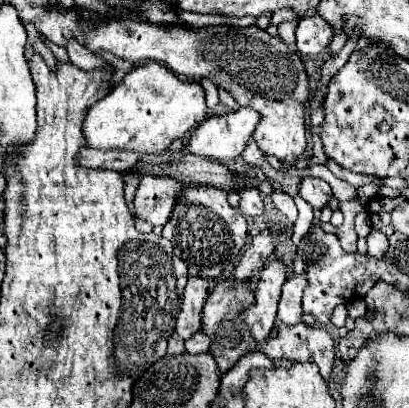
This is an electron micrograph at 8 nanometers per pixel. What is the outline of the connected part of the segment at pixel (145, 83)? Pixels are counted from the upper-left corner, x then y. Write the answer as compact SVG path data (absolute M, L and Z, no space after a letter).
M144 62L128 72L108 96L98 100L84 120L84 136L90 148L126 148L142 154L160 154L174 140L194 130L208 114L200 84L180 82L166 66Z

